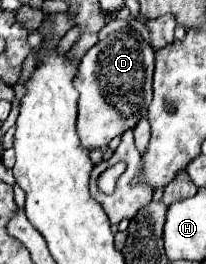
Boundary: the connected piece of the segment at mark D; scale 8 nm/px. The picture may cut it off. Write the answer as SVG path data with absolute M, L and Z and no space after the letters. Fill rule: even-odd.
M131 28L109 34L109 44L95 44L79 64L75 76L75 88L79 92L79 118L77 134L81 146L87 150L105 148L115 136L123 134L129 128L147 116L147 108L153 98L151 78L153 78L153 60L155 52L149 44L141 44L141 38L135 38Z

